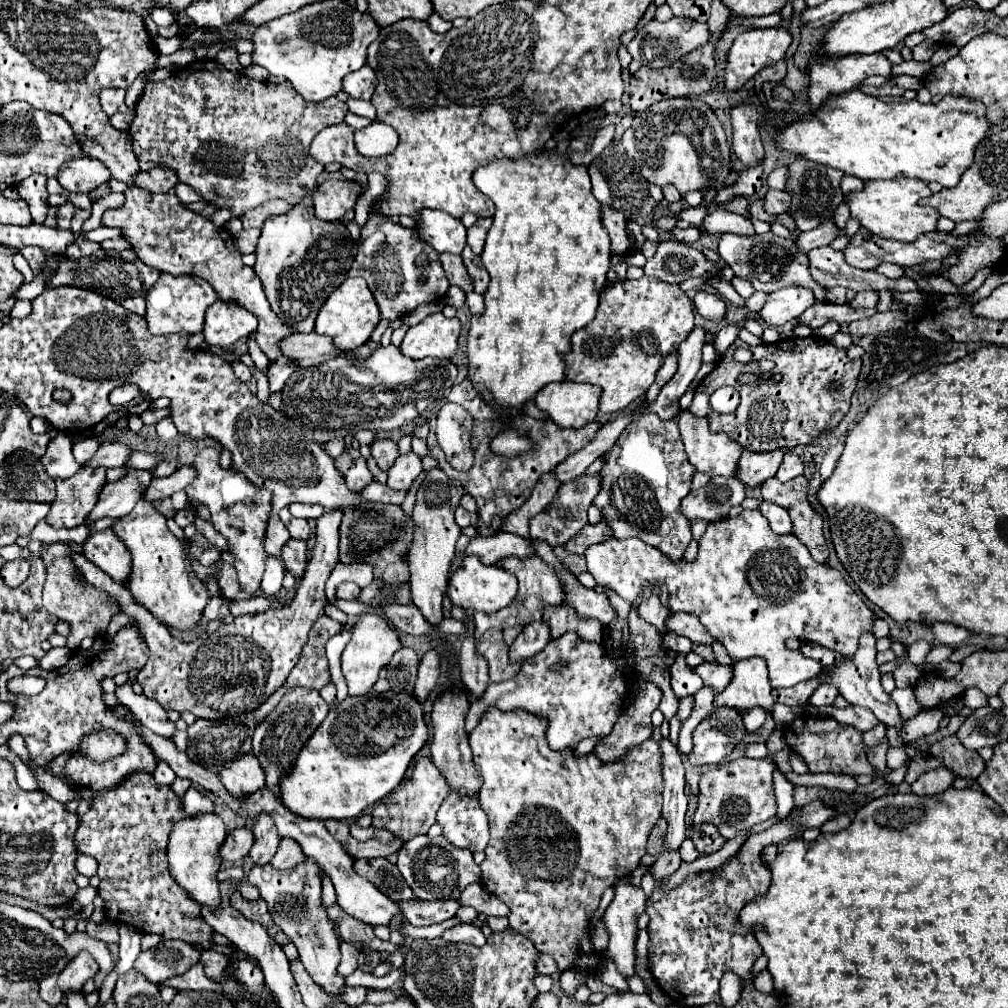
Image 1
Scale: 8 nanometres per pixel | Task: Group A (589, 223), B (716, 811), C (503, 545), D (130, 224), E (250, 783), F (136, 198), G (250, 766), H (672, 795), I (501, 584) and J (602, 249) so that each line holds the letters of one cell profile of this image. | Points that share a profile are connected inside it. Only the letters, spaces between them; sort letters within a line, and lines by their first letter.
A J
B
C
D F
E G
H
I

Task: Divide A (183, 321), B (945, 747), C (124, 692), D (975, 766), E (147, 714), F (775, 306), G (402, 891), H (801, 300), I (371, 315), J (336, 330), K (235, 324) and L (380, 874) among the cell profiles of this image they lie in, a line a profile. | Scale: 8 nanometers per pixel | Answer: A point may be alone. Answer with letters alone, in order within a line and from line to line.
A
B D
C E
F H
G L
I J
K

